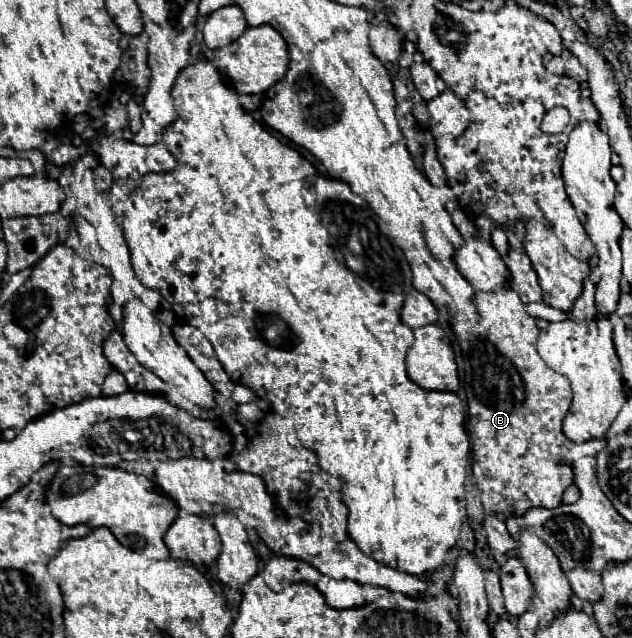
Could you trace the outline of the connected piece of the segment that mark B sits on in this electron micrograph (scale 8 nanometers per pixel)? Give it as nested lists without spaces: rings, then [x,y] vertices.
[[[497,287],[493,291],[483,291],[483,293],[475,293],[475,301],[477,301],[477,311],[479,311],[479,321],[465,321],[465,319],[457,319],[453,329],[457,333],[457,341],[459,341],[459,347],[463,349],[463,359],[465,359],[465,371],[467,371],[467,407],[469,407],[469,419],[471,419],[471,427],[469,427],[469,445],[473,449],[473,481],[479,489],[479,495],[481,495],[481,503],[483,503],[483,511],[485,515],[521,515],[525,511],[529,511],[531,507],[555,507],[559,501],[561,501],[561,493],[573,483],[573,469],[569,463],[561,463],[561,465],[567,465],[567,467],[555,467],[559,461],[563,461],[567,455],[596,455],[599,451],[605,447],[606,440],[604,438],[593,438],[585,442],[573,442],[571,441],[571,447],[569,447],[569,453],[567,453],[567,445],[569,445],[569,439],[563,435],[561,431],[561,419],[569,407],[569,401],[571,401],[571,387],[569,387],[569,381],[549,369],[543,359],[539,357],[539,353],[535,351],[535,341],[537,341],[537,325],[535,321],[529,317],[527,313],[527,307],[525,303],[519,299],[519,295],[509,289],[509,287]]]

